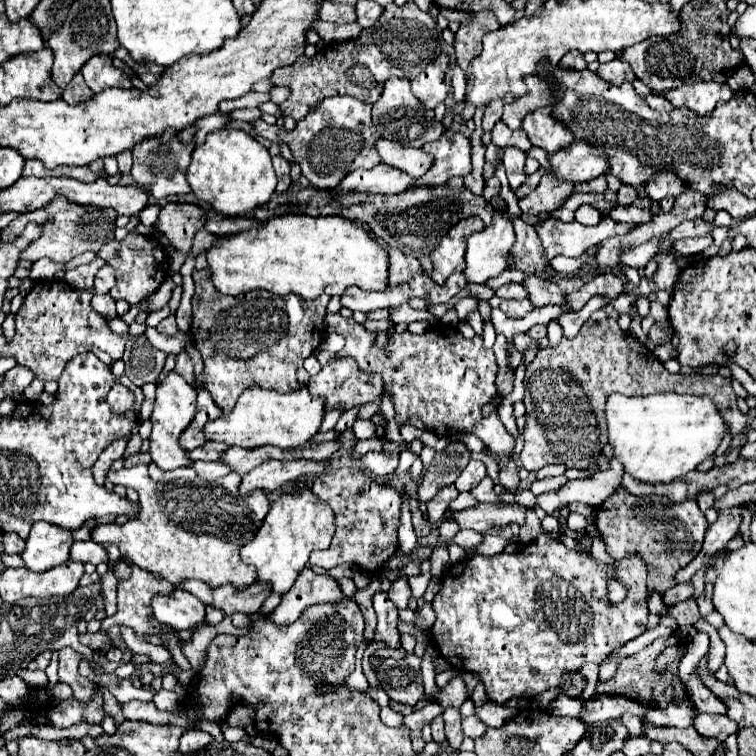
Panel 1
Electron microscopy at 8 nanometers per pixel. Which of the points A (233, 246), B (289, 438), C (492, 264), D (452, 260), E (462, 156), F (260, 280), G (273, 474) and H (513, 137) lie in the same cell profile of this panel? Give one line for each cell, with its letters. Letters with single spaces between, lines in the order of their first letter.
A F
B
C
D
E
G
H

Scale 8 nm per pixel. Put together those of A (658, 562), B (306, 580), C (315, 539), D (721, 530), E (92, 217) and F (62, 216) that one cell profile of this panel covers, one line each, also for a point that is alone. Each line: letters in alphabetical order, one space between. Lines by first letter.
A
B
C
D
E F

